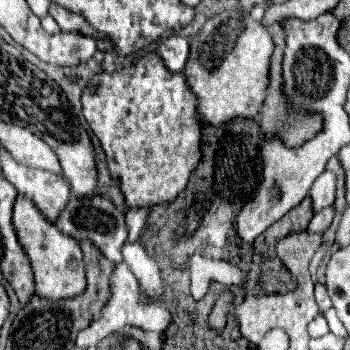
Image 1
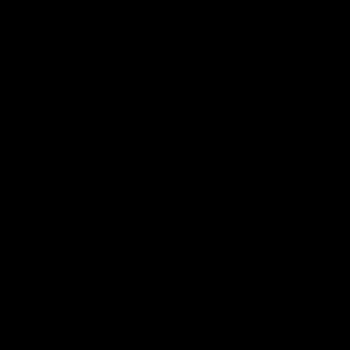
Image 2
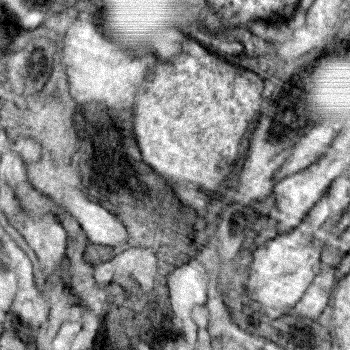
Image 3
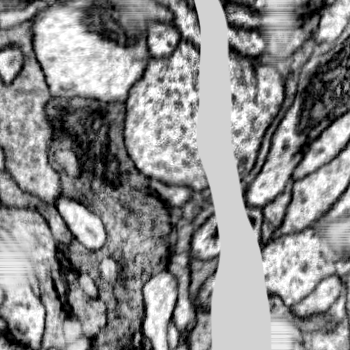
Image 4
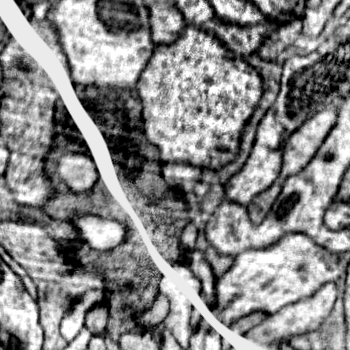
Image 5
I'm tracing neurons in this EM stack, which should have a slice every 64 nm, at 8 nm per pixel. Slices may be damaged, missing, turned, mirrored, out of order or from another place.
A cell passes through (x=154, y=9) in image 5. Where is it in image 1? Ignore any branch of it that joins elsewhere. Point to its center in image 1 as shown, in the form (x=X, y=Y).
(x=173, y=53)

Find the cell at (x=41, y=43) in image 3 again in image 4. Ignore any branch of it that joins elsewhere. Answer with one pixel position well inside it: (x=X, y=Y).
(x=7, y=64)

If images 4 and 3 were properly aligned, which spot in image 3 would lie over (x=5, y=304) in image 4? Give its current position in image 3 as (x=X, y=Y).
(x=10, y=299)

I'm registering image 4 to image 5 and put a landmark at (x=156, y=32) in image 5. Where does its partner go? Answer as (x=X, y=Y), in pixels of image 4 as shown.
(x=148, y=40)

